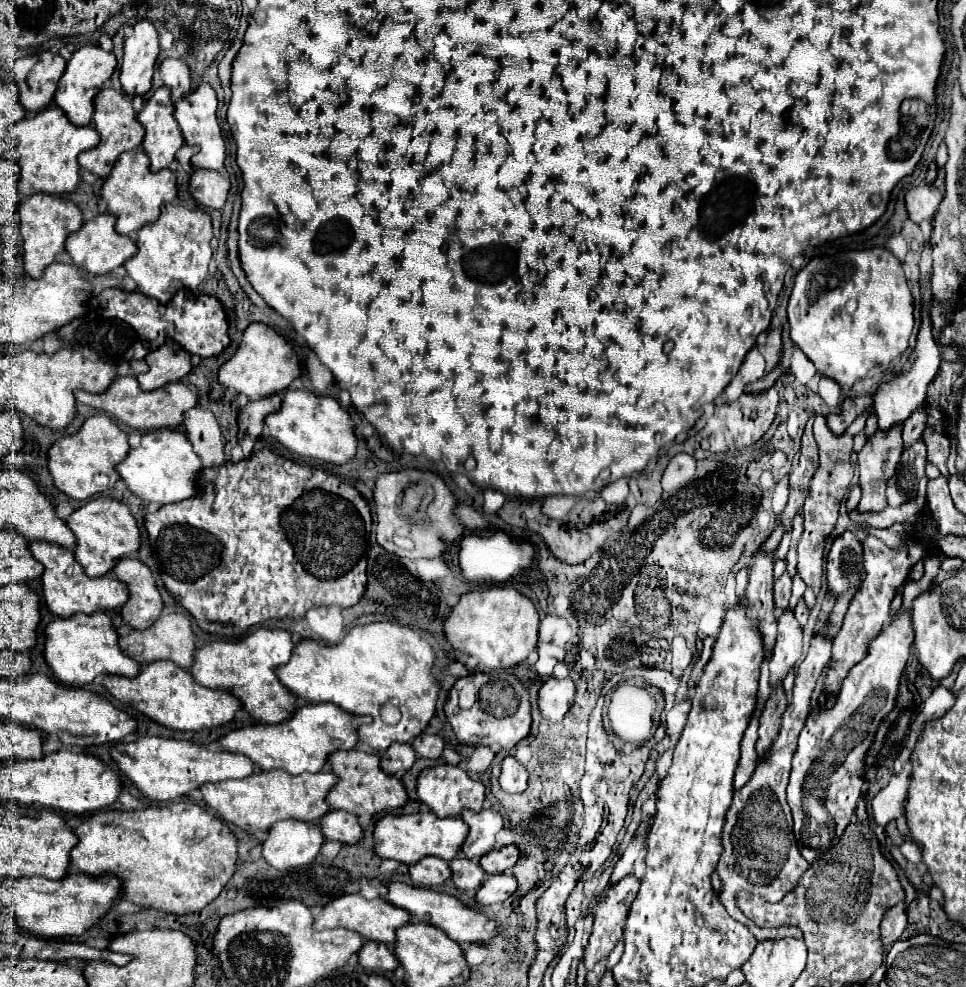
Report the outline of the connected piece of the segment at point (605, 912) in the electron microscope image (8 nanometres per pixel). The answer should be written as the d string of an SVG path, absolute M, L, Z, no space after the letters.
M629 873L621 881L617 881L615 885L605 887L599 895L595 895L591 899L591 903L589 903L589 915L593 915L593 933L591 933L589 943L587 943L585 951L583 951L583 963L585 963L587 971L591 971L597 961L605 959L615 949L617 941L621 939L623 925L625 925L627 915L629 915L629 907L631 907L633 899L635 899L635 895L639 891L639 883L641 881L633 873Z

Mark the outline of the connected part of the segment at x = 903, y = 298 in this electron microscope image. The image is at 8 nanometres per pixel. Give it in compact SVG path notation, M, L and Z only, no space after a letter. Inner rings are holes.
M885 247L847 251L847 259L829 255L813 257L795 275L787 317L791 327L791 339L815 363L817 373L835 379L841 387L851 387L859 379L885 373L891 361L907 349L915 322L914 301L903 275L903 267L899 259ZM851 299L855 299L853 311L849 311L847 307Z

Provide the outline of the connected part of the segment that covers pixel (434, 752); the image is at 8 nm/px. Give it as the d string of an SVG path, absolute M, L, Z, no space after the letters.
M429 733L417 735L409 745L417 751L419 757L427 757L427 759L437 759L443 751L443 739L439 735L429 735Z

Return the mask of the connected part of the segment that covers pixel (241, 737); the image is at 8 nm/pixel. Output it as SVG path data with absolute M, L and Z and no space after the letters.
M319 703L319 705L303 705L295 709L295 713L277 725L257 723L241 729L233 729L227 735L219 737L219 747L229 753L243 753L253 761L257 769L283 769L291 775L301 775L305 771L317 773L323 769L327 755L353 749L357 745L357 727L367 723L367 717L355 719L347 711L339 709L335 703Z

